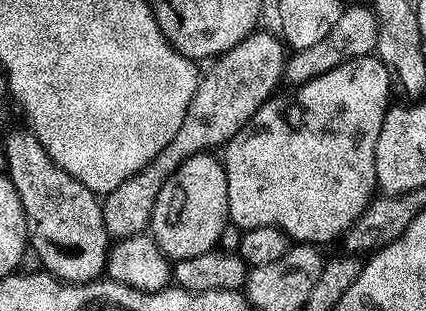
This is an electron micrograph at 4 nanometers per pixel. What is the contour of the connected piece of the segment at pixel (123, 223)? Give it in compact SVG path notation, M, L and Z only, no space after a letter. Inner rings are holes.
M255 32L249 34L236 48L218 55L209 63L210 71L203 73L198 79L198 87L192 96L192 104L188 104L188 112L184 112L184 121L176 131L176 136L160 148L158 155L140 172L128 176L111 194L105 195L102 202L102 215L106 230L111 239L117 240L136 236L149 227L152 208L156 204L156 196L160 188L194 154L205 154L213 151L213 146L225 147L226 143L252 120L254 113L263 104L270 101L274 90L284 78L288 50L277 37Z

